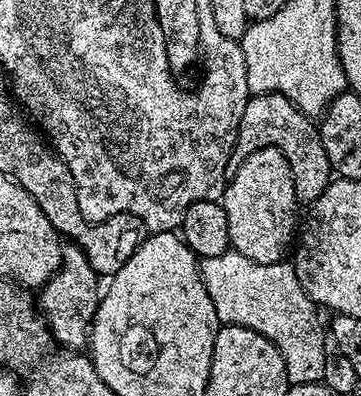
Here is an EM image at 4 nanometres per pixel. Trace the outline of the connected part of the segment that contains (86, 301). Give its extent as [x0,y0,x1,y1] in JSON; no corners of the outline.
[39,245,102,349]

